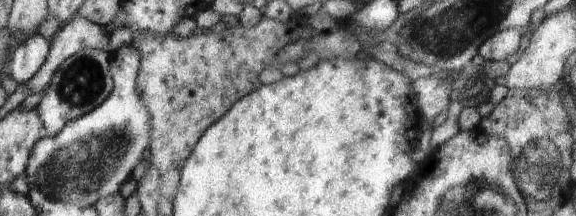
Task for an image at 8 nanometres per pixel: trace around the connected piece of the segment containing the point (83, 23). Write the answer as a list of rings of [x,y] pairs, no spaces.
[[[76,16],[62,24],[52,37],[51,49],[46,62],[26,83],[31,90],[31,94],[47,88],[56,69],[66,58],[76,54],[84,47],[106,51],[108,50],[108,42],[110,42],[110,34],[106,32],[105,28],[84,17]]]

